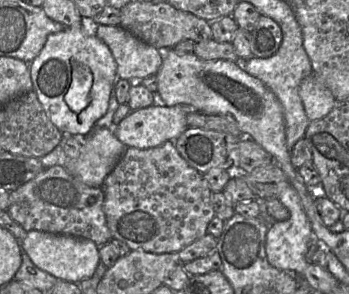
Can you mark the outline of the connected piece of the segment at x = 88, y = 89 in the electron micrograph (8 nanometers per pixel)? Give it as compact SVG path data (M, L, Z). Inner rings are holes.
M66 27L63 31L50 34L46 43L35 59L29 63L33 90L36 92L38 100L42 104L51 122L64 135L88 135L94 128L95 123L105 115L108 110L111 91L116 79L117 64L109 47L95 35L87 34L82 28Z

